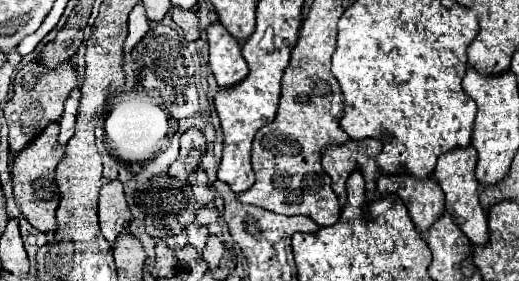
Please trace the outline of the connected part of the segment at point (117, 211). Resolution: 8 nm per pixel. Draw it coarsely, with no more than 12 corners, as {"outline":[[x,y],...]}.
{"outline":[[103,184],[99,192],[99,224],[113,244],[129,226],[123,184]]}

